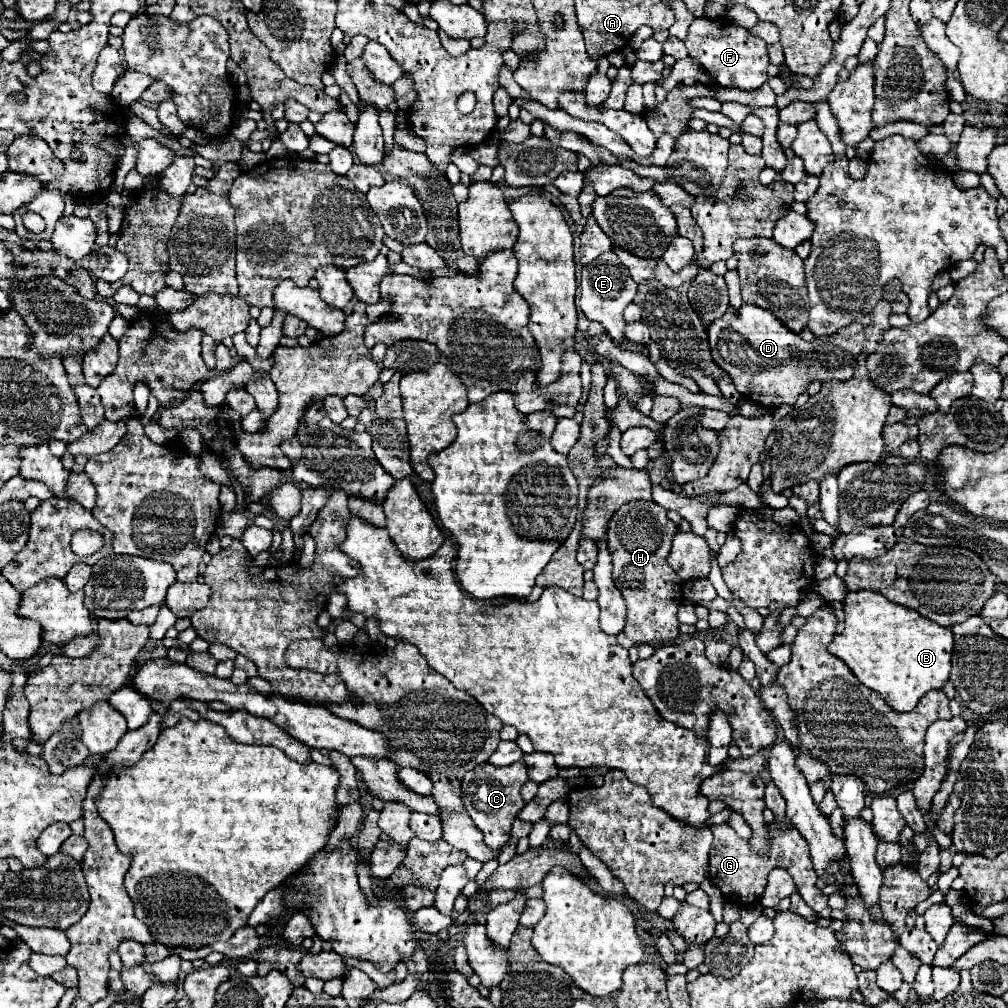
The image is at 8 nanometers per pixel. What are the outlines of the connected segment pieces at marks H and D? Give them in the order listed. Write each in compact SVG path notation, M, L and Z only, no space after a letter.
M633 500L623 504L609 520L607 548L613 558L613 582L627 602L625 636L635 644L661 644L679 636L677 610L683 602L681 580L667 564L671 540L677 524L667 518L667 510L653 504Z
M881 300L863 320L855 320L833 336L805 342L801 336L789 332L771 312L743 304L739 310L727 308L719 320L711 322L707 326L707 340L713 362L733 376L737 392L749 402L775 408L781 404L795 404L797 396L803 394L815 380L849 380L857 364L853 358L857 358L861 352L875 352L877 342L881 342L881 332L889 328L889 314L891 304Z

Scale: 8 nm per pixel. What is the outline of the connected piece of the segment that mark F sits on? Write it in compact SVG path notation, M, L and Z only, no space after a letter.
M727 18L693 20L685 38L685 46L689 56L709 72L709 76L715 80L719 88L757 90L761 88L761 84L767 82L767 66L769 66L767 44L759 36L749 34L745 28L727 22Z

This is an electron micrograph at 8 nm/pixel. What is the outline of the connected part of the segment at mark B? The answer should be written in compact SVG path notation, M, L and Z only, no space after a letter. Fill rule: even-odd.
M871 590L847 592L843 612L845 630L833 638L827 650L841 658L861 684L879 692L895 712L911 712L921 696L949 680L953 654L953 632L949 628L941 628L919 612L901 608Z

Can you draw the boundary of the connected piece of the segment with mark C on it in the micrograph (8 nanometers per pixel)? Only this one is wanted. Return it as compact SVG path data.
M521 762L503 766L503 768L493 768L493 764L479 764L477 768L469 770L463 778L463 802L465 808L469 810L469 816L473 818L475 826L483 832L483 840L491 850L503 848L505 842L509 840L511 826L519 810L525 806L519 790L527 782L527 772Z

